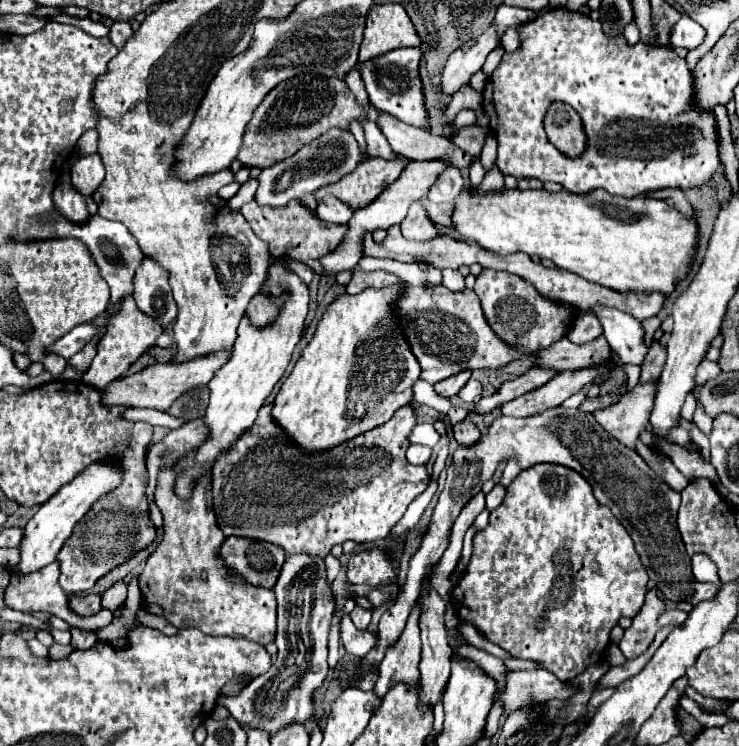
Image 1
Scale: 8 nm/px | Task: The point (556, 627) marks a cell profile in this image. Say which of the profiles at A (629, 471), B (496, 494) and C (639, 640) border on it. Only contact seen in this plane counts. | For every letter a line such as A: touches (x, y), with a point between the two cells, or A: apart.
A: touches (600, 504)
B: touches (501, 502)
C: touches (641, 606)

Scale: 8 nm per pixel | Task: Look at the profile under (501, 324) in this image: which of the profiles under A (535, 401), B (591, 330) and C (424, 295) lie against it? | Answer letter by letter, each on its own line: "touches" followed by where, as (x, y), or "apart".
A: apart
B: touches (570, 326)
C: touches (490, 325)

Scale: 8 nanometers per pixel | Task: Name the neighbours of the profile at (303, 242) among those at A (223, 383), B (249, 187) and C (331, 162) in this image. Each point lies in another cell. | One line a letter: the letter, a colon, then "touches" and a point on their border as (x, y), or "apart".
A: touches (287, 255)
B: touches (245, 203)
C: touches (273, 207)

